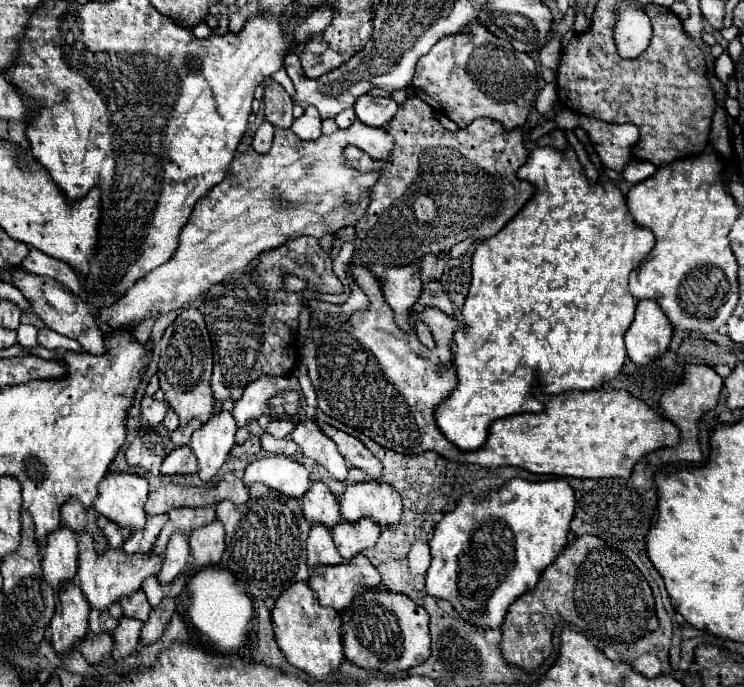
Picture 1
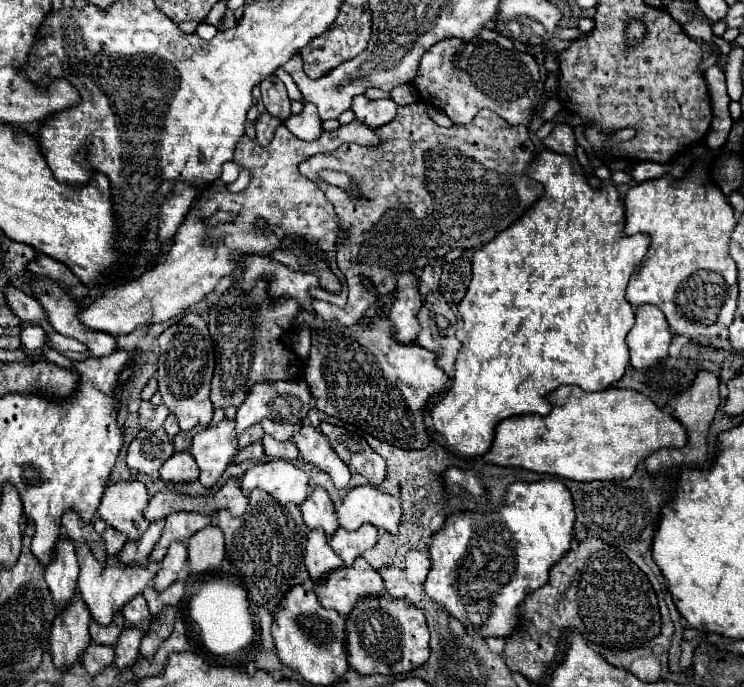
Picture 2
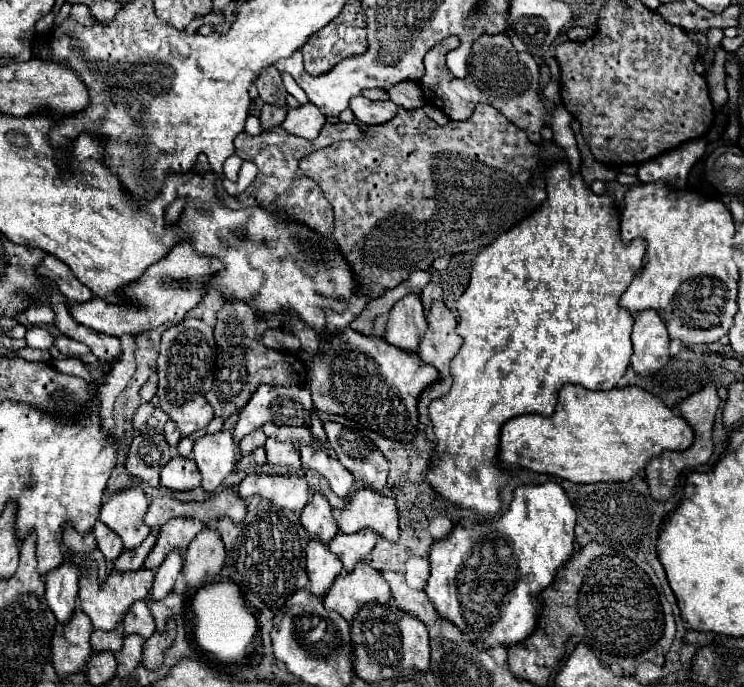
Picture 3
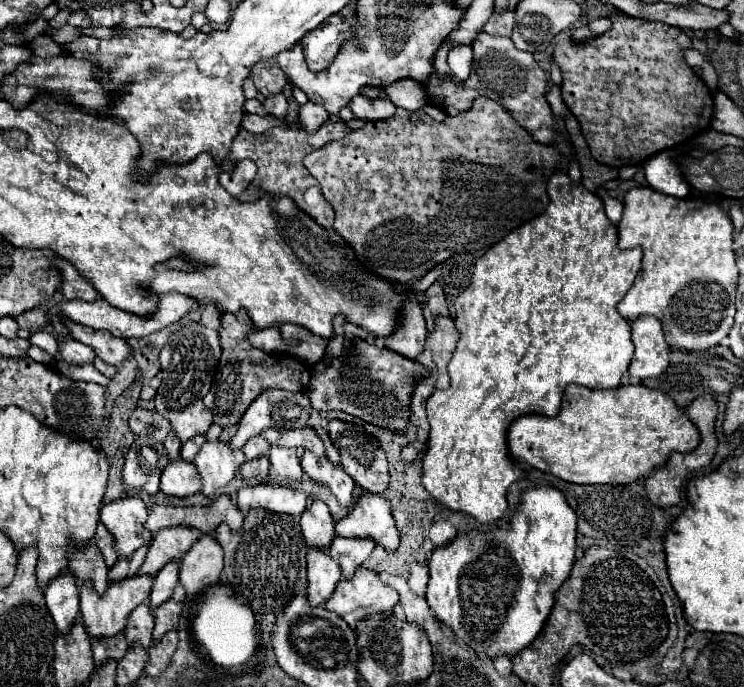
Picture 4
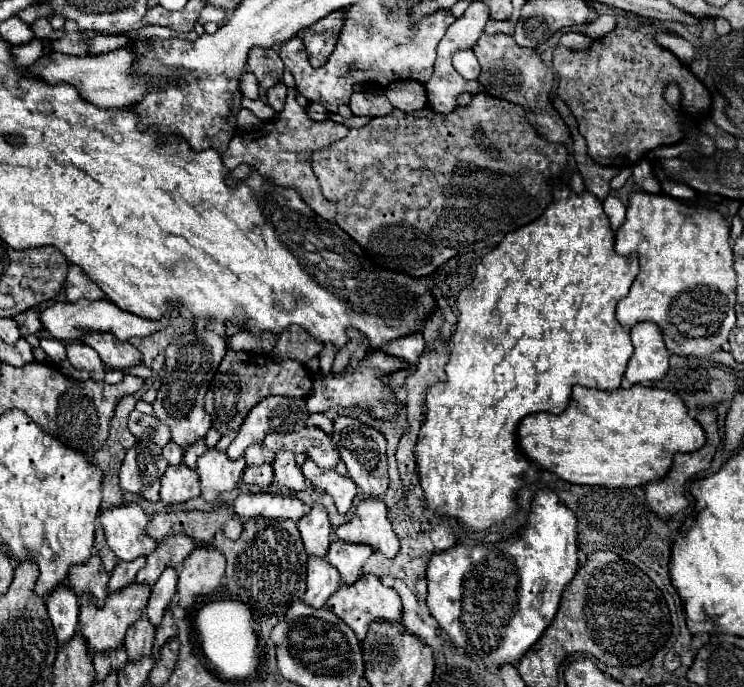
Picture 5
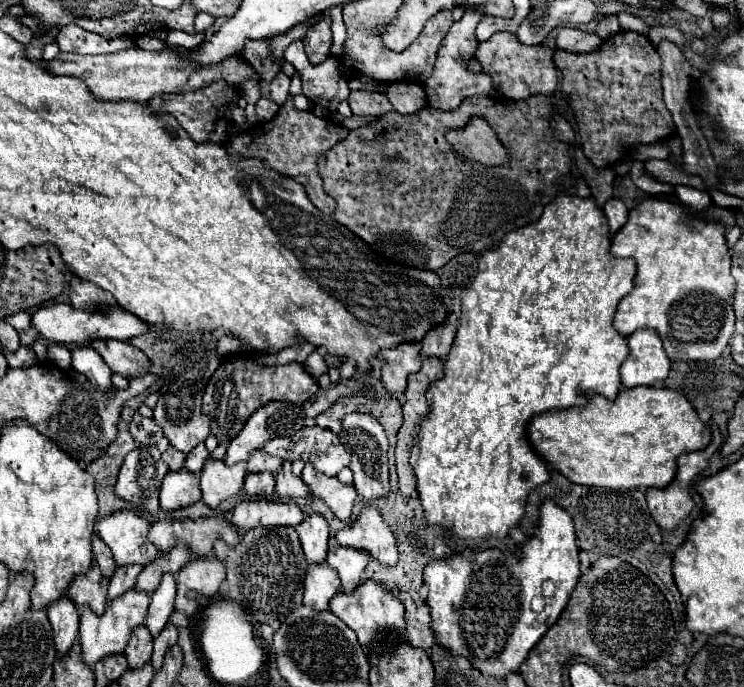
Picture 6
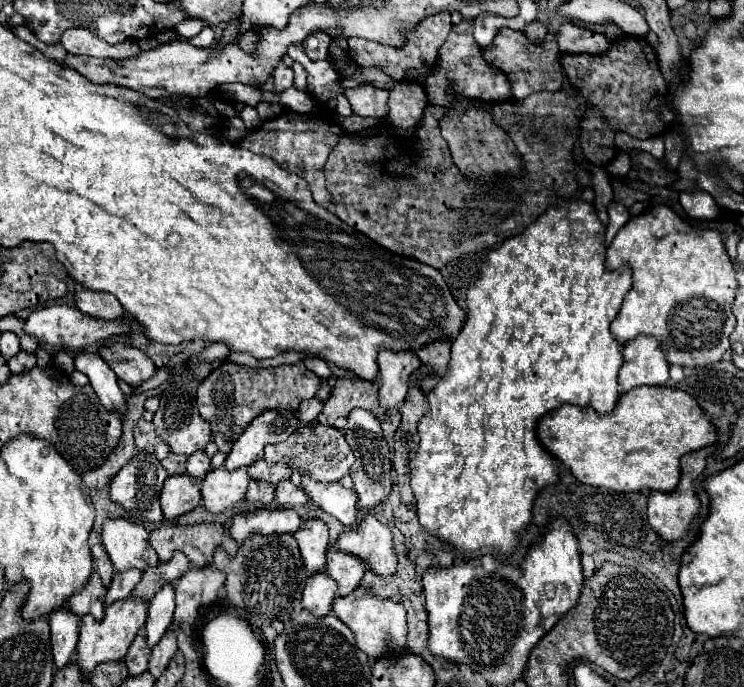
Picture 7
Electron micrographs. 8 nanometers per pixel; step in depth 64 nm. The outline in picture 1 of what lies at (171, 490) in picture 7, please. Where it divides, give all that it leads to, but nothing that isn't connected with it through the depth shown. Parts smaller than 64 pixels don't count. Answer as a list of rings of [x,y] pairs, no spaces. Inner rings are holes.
[[[188,446],[176,448],[172,454],[166,456],[166,460],[160,466],[160,472],[164,476],[174,476],[174,474],[196,474],[198,464],[194,460],[194,454]]]

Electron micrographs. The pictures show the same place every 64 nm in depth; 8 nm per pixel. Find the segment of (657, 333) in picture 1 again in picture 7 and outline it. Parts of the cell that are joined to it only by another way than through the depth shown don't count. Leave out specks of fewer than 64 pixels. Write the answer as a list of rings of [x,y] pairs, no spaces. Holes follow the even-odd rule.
[[[638,336],[624,346],[624,364],[620,368],[620,392],[636,386],[664,386],[668,380],[668,362],[660,344],[652,336]]]

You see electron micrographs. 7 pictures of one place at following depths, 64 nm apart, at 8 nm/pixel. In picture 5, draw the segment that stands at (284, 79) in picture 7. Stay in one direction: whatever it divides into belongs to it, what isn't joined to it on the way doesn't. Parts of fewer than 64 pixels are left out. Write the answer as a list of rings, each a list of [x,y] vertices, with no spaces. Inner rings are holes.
[[[280,80],[278,84],[274,84],[274,88],[268,90],[268,104],[280,112],[282,106],[284,106],[284,100],[286,100],[286,84]]]

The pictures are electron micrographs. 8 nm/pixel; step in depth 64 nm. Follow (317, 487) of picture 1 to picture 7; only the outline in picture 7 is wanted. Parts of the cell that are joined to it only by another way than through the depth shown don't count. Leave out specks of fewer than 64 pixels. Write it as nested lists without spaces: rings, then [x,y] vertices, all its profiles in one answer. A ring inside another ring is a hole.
[[[308,520],[294,534],[302,560],[306,564],[308,576],[318,574],[326,568],[326,550],[328,550],[328,528],[322,520]]]

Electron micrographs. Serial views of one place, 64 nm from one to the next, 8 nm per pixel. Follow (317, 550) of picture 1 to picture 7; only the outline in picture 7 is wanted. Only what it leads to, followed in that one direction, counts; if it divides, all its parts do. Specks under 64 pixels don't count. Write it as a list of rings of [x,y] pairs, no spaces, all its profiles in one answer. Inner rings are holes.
[[[324,572],[310,576],[302,594],[302,606],[314,616],[326,616],[332,612],[332,602],[336,598],[336,582]]]

